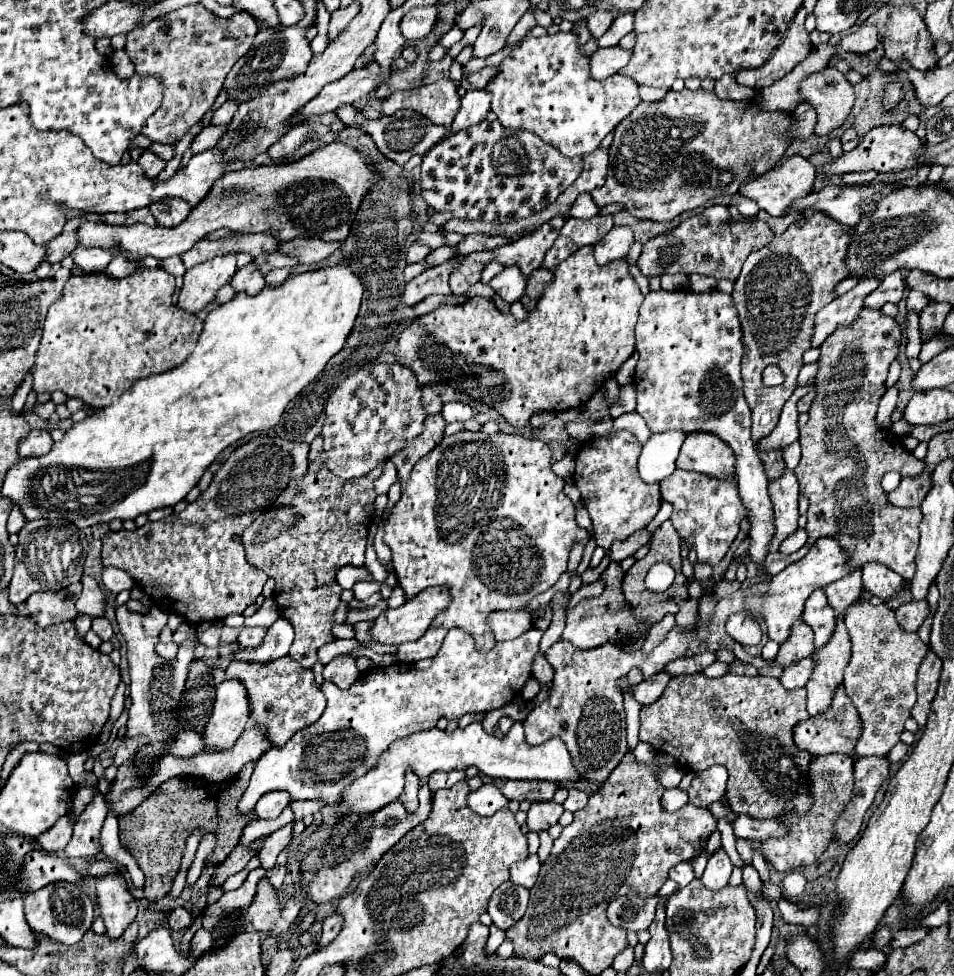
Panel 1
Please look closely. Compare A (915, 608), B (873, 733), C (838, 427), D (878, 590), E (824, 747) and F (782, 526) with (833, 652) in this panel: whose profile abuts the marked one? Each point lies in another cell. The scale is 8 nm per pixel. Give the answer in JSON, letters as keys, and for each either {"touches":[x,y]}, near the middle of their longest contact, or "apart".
{"A":"apart","B":{"touches":[851,647]},"C":"apart","D":"apart","E":{"touches":[829,705]},"F":"apart"}

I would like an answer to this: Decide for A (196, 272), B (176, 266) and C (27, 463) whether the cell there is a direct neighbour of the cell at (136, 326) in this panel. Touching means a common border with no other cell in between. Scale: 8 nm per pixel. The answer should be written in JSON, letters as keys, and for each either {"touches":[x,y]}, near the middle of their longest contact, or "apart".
{"A":{"touches":[182,310]},"B":{"touches":[167,271]},"C":{"touches":[157,373]}}

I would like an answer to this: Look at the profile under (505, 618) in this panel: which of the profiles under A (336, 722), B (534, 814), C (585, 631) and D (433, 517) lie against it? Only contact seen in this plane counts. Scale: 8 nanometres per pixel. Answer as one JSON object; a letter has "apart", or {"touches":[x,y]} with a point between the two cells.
{"A":{"touches":[517,637]},"B":"apart","C":"apart","D":{"touches":[494,612]}}

